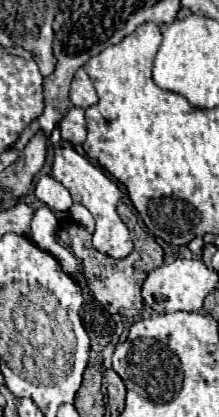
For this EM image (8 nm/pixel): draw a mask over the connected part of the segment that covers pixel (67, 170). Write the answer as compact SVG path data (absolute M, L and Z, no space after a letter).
M59 142L55 146L51 176L55 180L59 180L71 192L73 202L83 204L93 214L93 218L97 222L95 232L93 232L93 246L99 252L105 252L107 256L113 256L117 260L123 260L125 256L129 256L129 252L133 250L131 232L129 232L129 228L123 224L123 220L117 214L118 202L123 198L121 188L99 166L91 164L85 156L75 152L75 148L69 142Z

